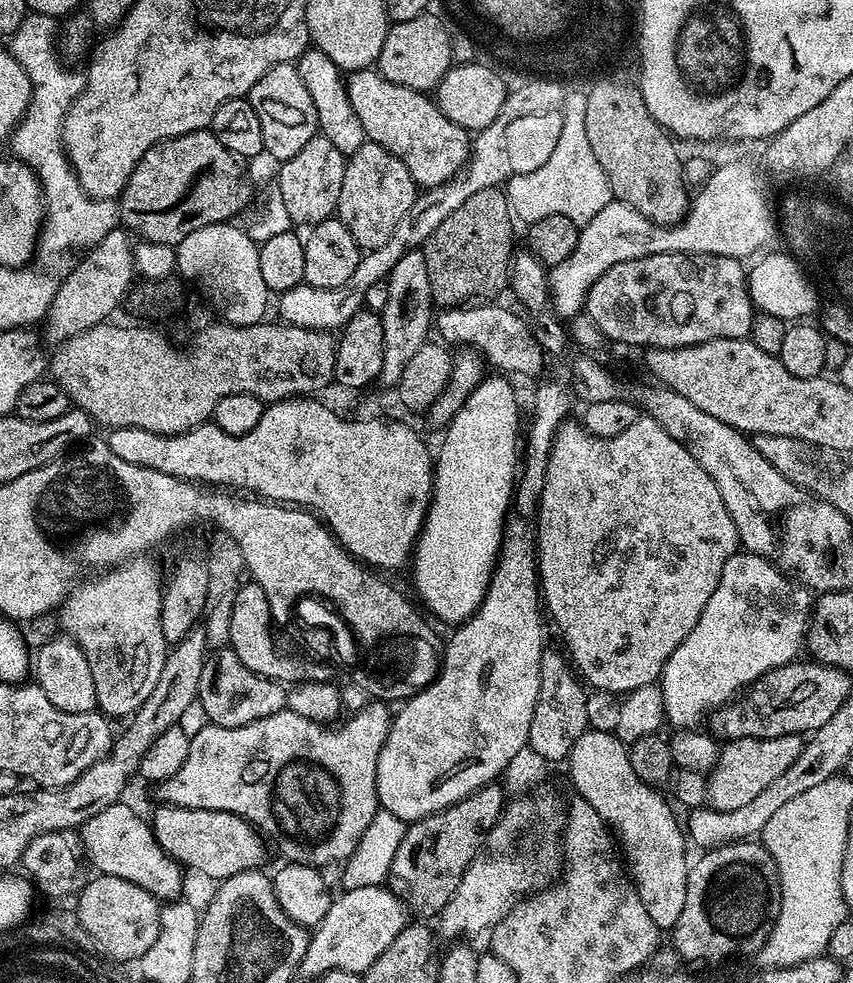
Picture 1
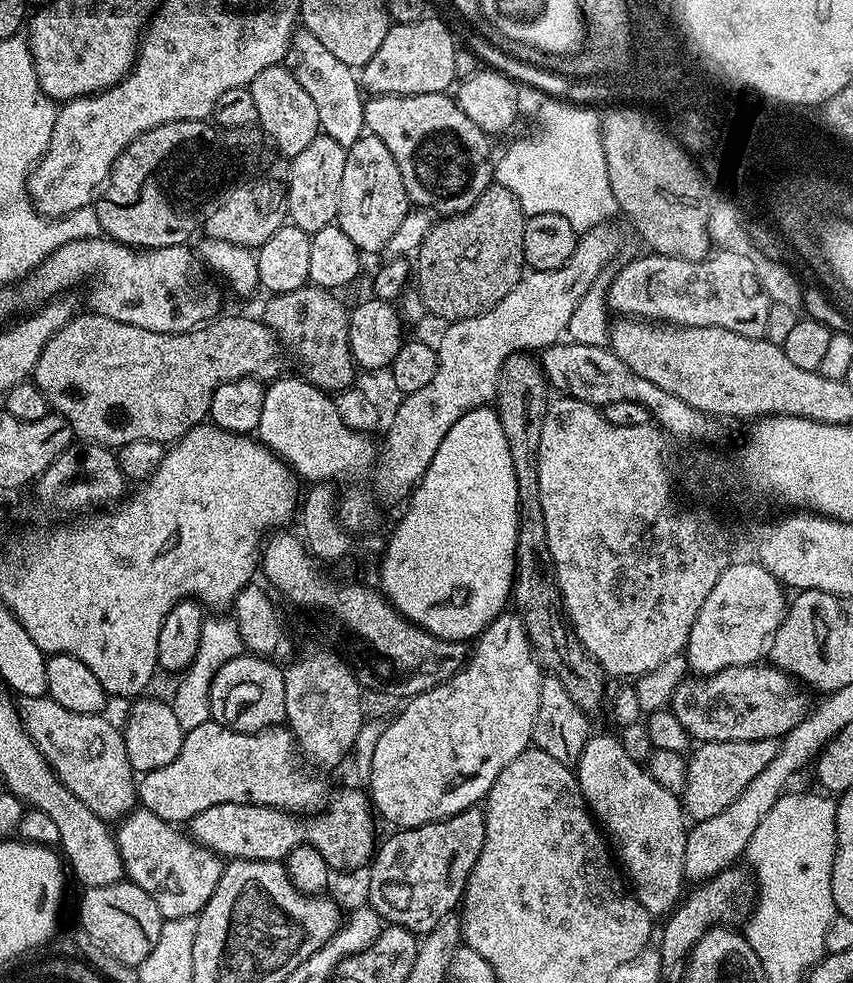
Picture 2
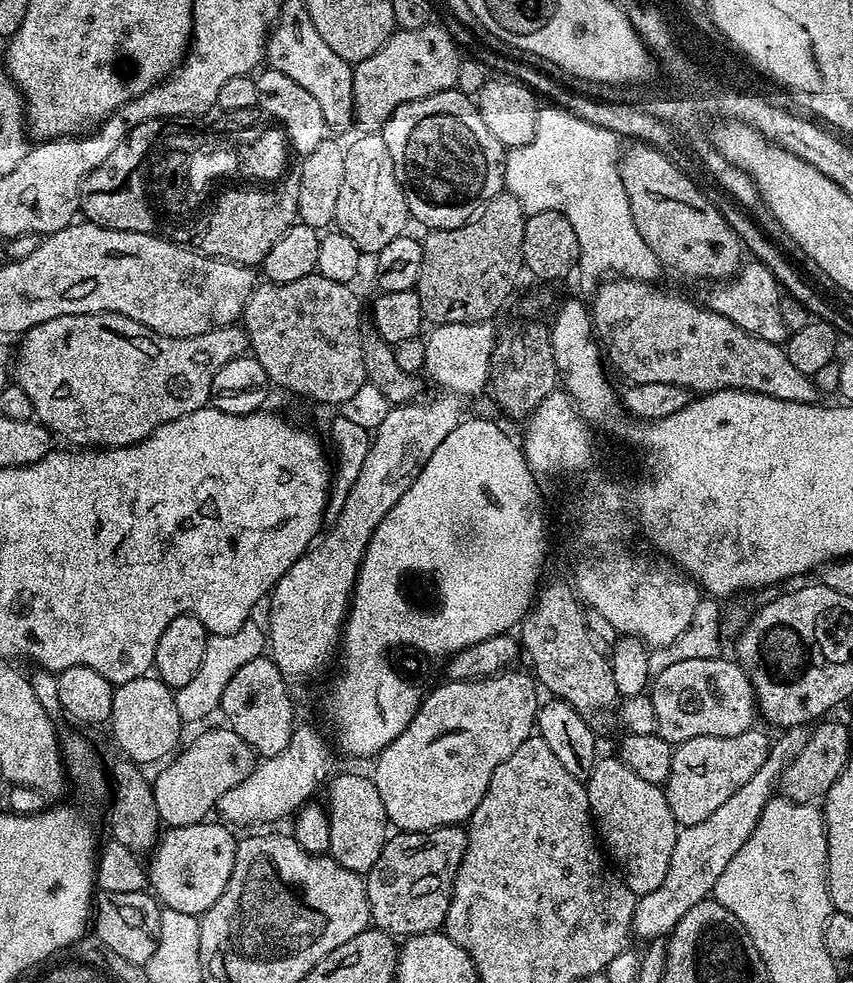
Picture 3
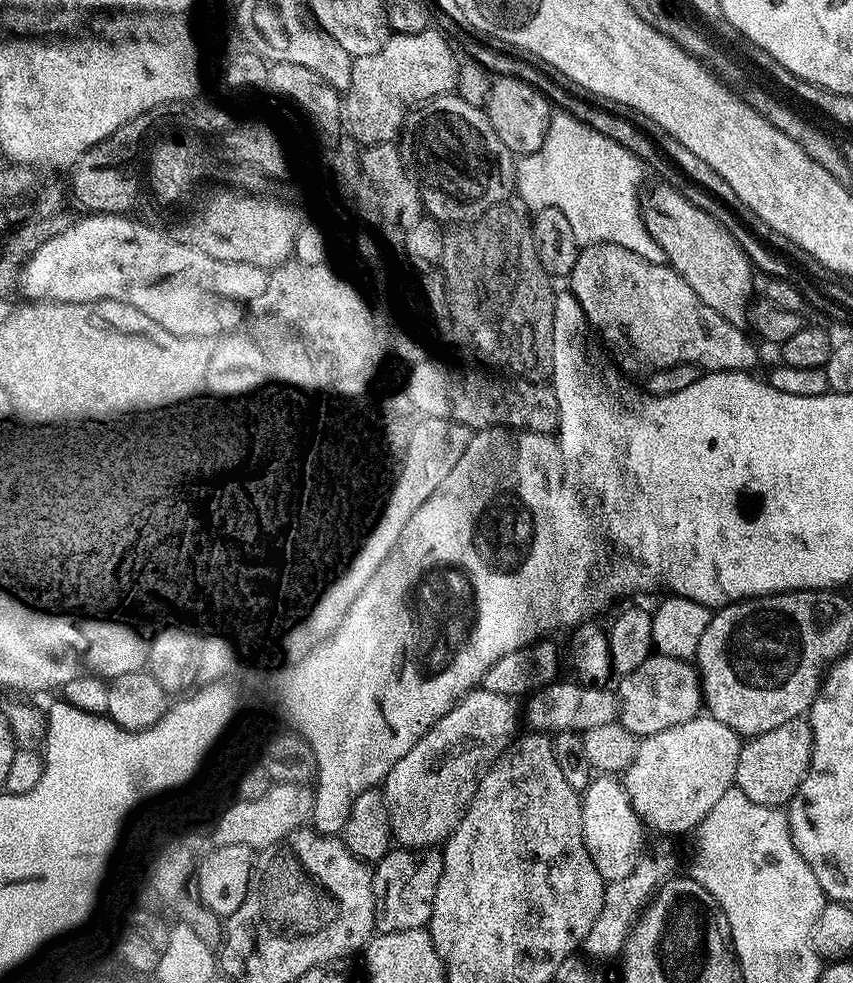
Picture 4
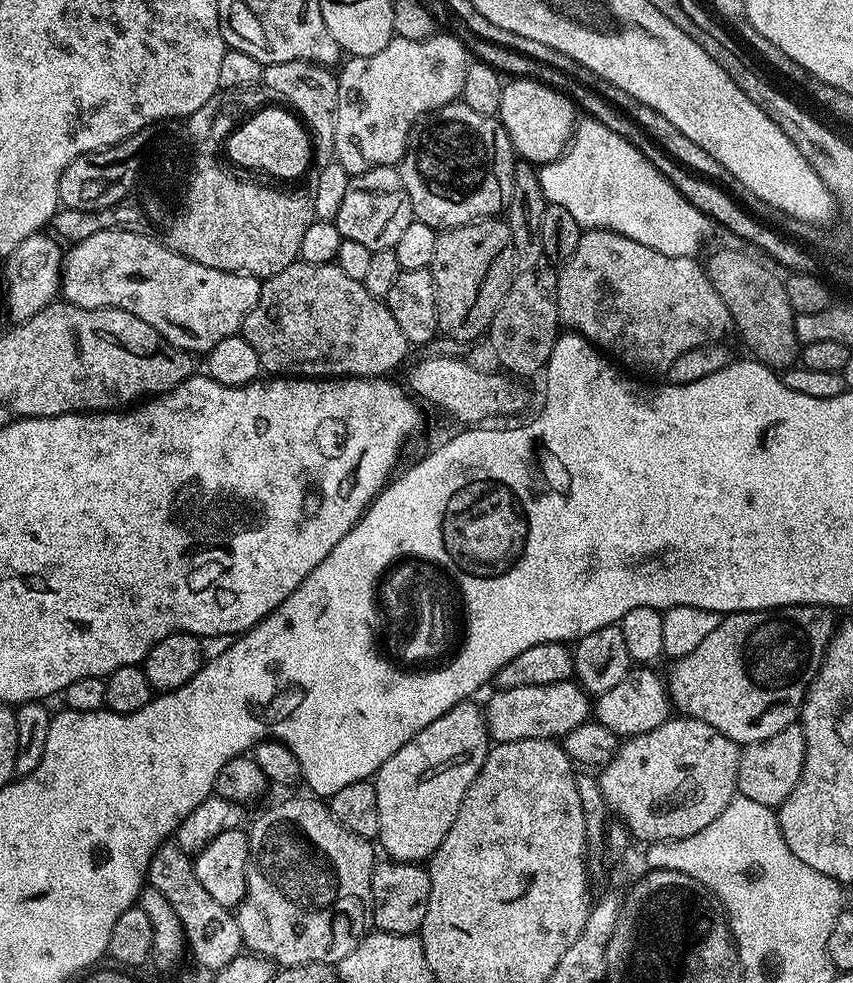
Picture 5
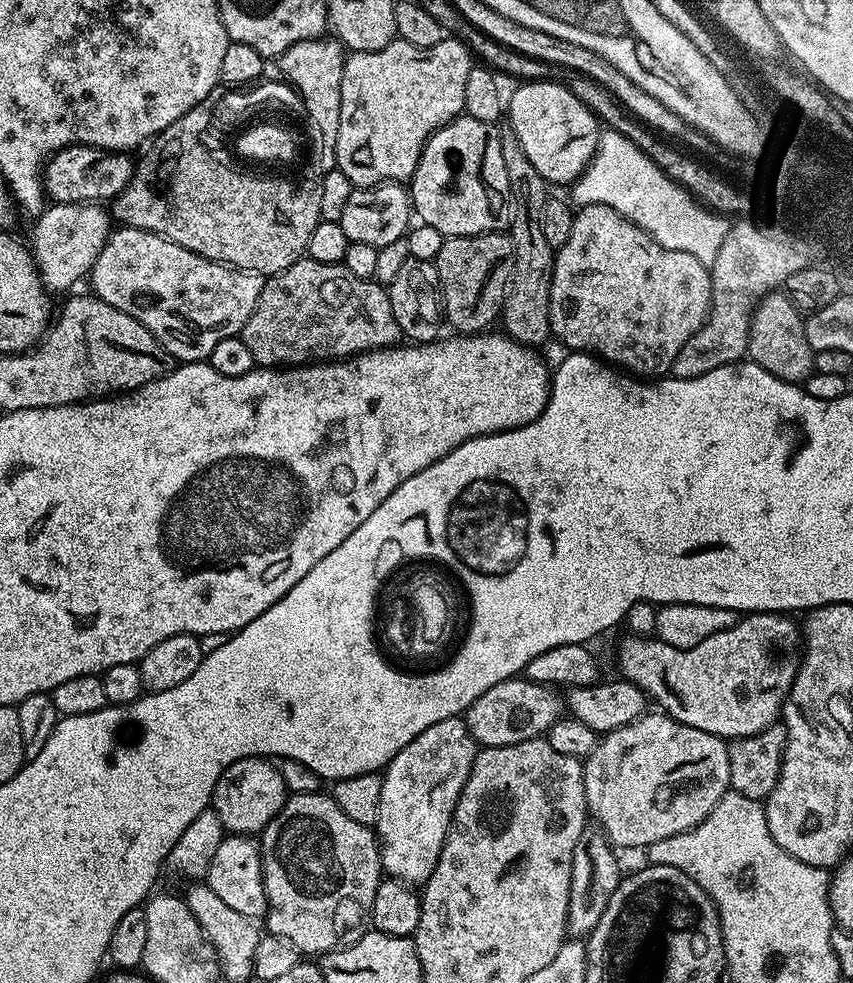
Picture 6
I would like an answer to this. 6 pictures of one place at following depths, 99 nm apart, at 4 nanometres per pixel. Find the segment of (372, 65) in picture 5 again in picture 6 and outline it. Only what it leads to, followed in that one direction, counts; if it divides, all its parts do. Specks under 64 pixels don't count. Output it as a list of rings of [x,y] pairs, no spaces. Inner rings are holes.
[[[399,38],[387,44],[382,50],[373,52],[354,52],[345,59],[344,69],[342,70],[342,106],[340,107],[340,117],[338,118],[338,138],[336,139],[336,167],[350,178],[350,182],[356,188],[372,188],[375,184],[385,182],[408,182],[411,181],[414,170],[418,166],[420,156],[424,152],[424,144],[428,141],[432,133],[437,132],[444,124],[449,124],[457,116],[464,112],[466,102],[466,74],[474,66],[474,57],[469,52],[468,47],[460,40],[446,38],[438,42],[438,46],[429,48],[419,48],[410,46],[410,42]]]

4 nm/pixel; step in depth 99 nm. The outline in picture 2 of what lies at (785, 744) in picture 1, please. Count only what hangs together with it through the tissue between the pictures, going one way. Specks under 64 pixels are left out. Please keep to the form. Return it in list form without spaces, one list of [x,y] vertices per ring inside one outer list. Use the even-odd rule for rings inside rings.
[[[727,740],[693,747],[687,757],[688,777],[682,793],[684,812],[696,822],[721,814],[779,752],[780,746],[776,740]]]

